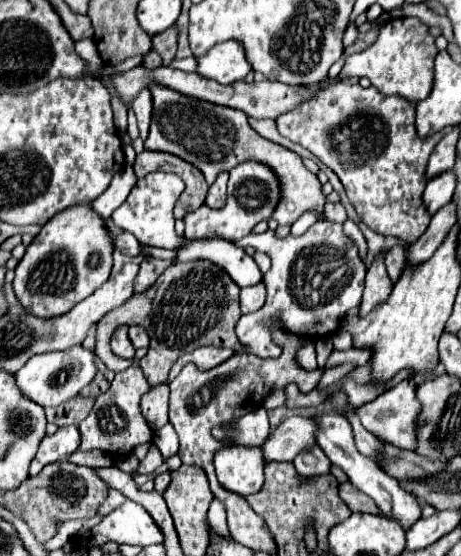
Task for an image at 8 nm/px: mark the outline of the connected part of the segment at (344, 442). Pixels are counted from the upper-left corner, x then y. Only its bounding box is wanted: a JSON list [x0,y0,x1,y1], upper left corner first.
[314,413,422,531]

